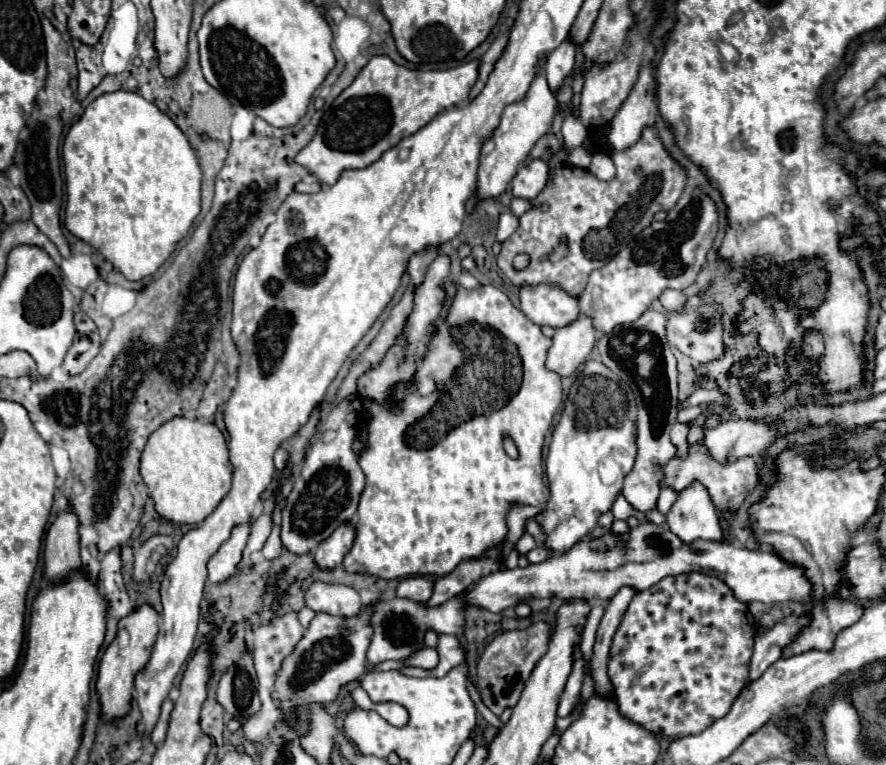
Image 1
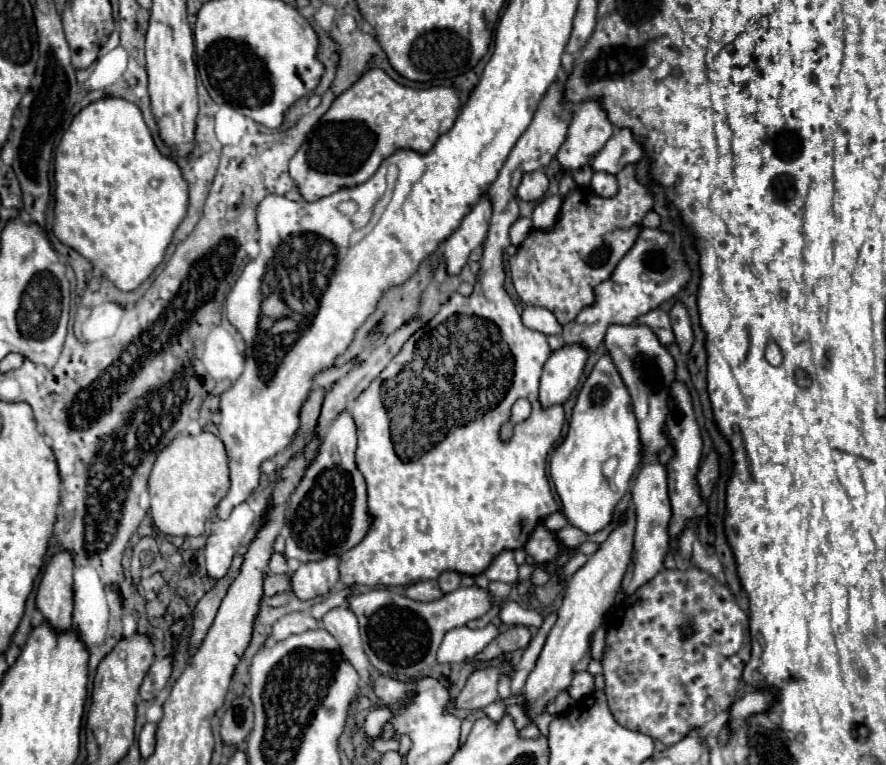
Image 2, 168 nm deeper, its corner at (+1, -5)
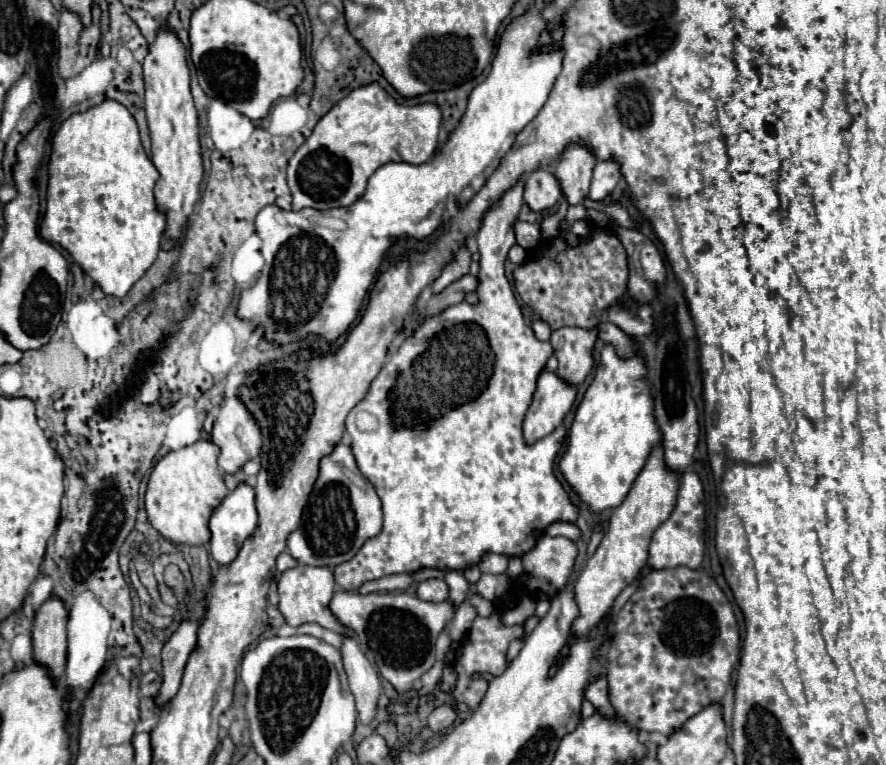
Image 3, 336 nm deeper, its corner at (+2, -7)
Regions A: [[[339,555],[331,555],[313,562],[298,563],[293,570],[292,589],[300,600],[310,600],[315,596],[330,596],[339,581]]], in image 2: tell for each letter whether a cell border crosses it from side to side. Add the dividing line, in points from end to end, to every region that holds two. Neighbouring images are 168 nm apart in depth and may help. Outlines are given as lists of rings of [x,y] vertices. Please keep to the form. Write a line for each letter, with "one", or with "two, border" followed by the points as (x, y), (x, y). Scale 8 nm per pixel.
A: one

